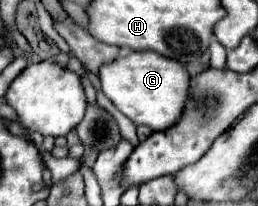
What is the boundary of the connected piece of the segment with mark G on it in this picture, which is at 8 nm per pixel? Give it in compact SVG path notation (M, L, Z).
M152 50L128 52L118 56L114 62L100 66L98 78L102 84L102 92L124 116L128 116L136 126L144 124L152 130L166 130L168 126L172 126L176 118L180 118L188 100L190 74L186 66L178 64L172 58L154 54Z

